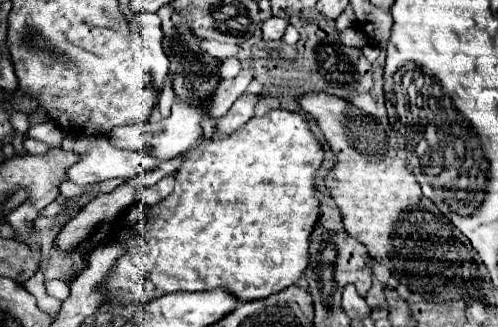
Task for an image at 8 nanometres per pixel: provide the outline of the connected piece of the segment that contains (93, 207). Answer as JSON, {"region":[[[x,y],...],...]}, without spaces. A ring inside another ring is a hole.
{"region":[[[179,155],[179,157],[171,159],[171,161],[161,163],[157,169],[150,171],[149,173],[143,173],[143,175],[137,175],[137,177],[126,180],[125,185],[117,187],[115,191],[111,191],[111,193],[107,193],[107,195],[97,195],[93,201],[89,201],[89,203],[83,207],[83,211],[81,211],[77,217],[73,217],[73,219],[63,227],[63,231],[61,231],[61,233],[57,235],[57,239],[55,239],[57,247],[59,247],[59,249],[73,249],[81,239],[85,239],[85,237],[91,233],[91,229],[93,229],[95,225],[105,223],[105,221],[113,221],[113,219],[121,213],[123,207],[129,207],[129,205],[135,201],[135,191],[144,187],[153,186],[163,177],[175,173],[175,171],[179,169],[181,161],[183,161],[183,155]],[[73,233],[77,233],[77,241],[75,241],[75,235],[73,235]]]}

